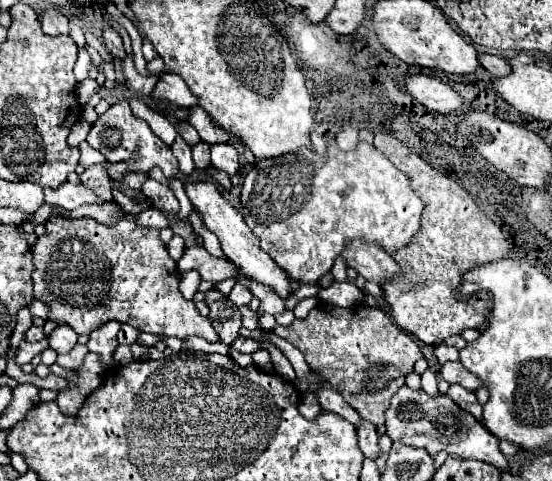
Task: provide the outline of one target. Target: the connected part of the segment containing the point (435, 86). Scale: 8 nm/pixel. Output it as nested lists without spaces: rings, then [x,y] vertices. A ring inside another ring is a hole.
[[[407,75],[403,79],[405,91],[423,107],[441,115],[457,115],[463,109],[461,97],[441,79],[427,75]]]

